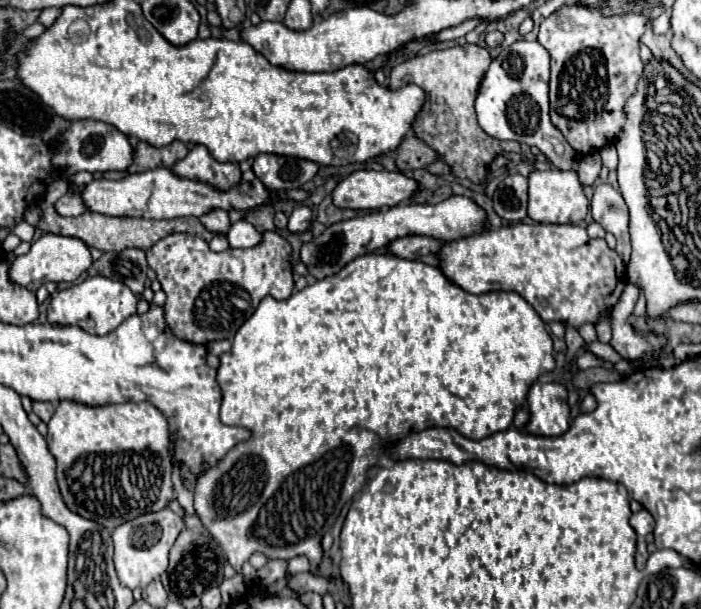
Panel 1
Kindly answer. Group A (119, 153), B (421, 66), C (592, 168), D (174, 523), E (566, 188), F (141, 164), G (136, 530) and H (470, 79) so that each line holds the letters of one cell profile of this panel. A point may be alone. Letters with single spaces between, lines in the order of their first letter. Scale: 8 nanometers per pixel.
A
B H
C
D G
E
F

